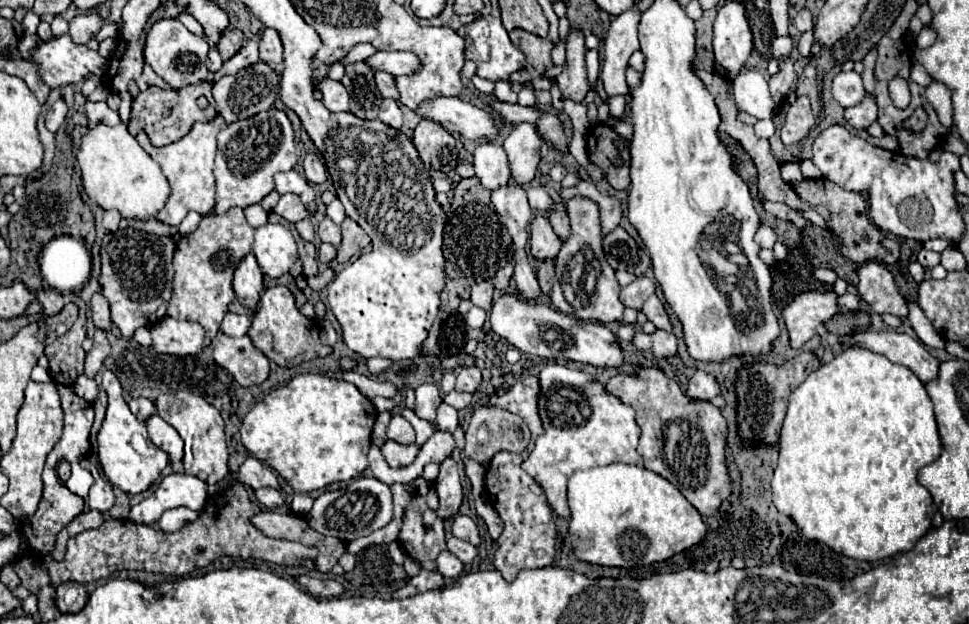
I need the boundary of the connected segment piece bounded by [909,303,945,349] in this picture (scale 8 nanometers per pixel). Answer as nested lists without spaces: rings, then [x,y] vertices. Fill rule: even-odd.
[[[909,303],[909,321],[911,321],[917,337],[919,337],[927,347],[945,349],[943,337],[933,329],[933,325],[927,321],[927,317],[923,315],[923,311],[919,309],[917,303]]]

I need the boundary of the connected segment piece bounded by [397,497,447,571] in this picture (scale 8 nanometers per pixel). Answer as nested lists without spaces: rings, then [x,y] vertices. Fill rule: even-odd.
[[[413,497],[403,513],[401,535],[397,537],[397,541],[409,557],[421,563],[423,569],[435,571],[437,555],[447,549],[444,520],[436,519],[431,525],[431,533],[427,533],[427,529],[421,523],[421,507],[423,505],[419,503],[419,497]]]

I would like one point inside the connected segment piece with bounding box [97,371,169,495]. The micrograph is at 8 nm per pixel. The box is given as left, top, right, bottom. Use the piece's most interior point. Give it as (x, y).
(130, 461)

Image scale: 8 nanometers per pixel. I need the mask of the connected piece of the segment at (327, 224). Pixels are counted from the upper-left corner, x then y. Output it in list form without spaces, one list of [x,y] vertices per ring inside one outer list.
[[[325,217],[325,219],[319,223],[317,235],[321,237],[323,243],[331,243],[331,245],[335,245],[335,247],[339,247],[339,243],[341,243],[341,229],[339,229],[339,225],[335,225],[329,217]]]

